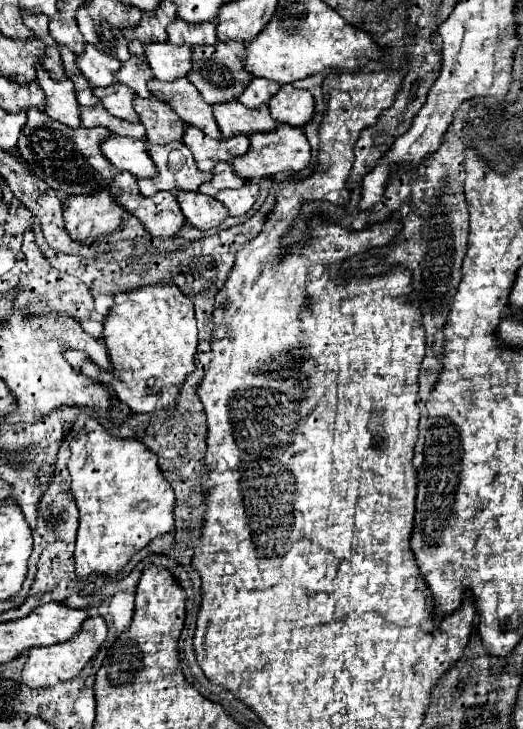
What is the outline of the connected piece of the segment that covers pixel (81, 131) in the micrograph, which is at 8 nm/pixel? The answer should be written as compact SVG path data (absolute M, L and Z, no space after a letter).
M29 109L27 123L23 127L17 147L23 159L29 163L31 171L39 179L47 181L47 185L51 185L61 197L91 195L91 193L109 189L111 181L115 179L115 167L107 163L107 159L103 157L103 151L99 149L99 145L111 135L113 133L105 127L69 129L67 125L47 117L47 113Z

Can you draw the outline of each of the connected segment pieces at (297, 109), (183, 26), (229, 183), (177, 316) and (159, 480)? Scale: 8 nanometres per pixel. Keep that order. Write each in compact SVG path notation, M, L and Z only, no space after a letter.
M283 85L281 91L269 101L269 109L275 121L303 127L313 119L315 101L309 91L295 89L293 85Z
M177 19L173 25L167 27L167 35L173 45L191 45L191 47L213 45L213 43L217 43L215 29L217 29L217 25L213 21L189 25L189 23Z
M217 163L215 169L213 169L213 179L203 183L199 187L199 191L213 197L221 189L239 189L243 183L245 183L245 179L235 175L235 171L229 169L229 163Z
M173 283L149 285L149 287L117 293L115 305L105 319L105 345L107 345L107 353L113 365L111 373L97 369L97 365L93 365L89 357L81 351L67 349L65 359L71 363L75 371L89 375L93 381L109 385L119 397L119 401L123 401L133 413L151 413L155 409L175 409L175 401L177 401L179 389L183 387L185 377L195 371L197 327L195 327L191 299L187 299Z
M87 419L81 435L71 441L71 491L79 507L79 531L75 547L75 573L77 577L89 577L93 573L117 575L129 559L145 549L153 539L173 531L173 503L175 495L171 485L163 479L157 467L157 455L139 441L117 439L105 433L97 419Z

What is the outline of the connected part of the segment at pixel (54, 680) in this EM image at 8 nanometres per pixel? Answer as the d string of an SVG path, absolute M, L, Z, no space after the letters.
M89 617L83 627L81 633L61 645L51 645L51 647L35 647L29 651L29 659L23 667L23 681L31 687L31 689L47 689L51 685L57 685L61 681L71 681L75 677L81 675L81 671L85 669L85 665L97 655L101 643L107 637L107 625L103 621L103 617Z

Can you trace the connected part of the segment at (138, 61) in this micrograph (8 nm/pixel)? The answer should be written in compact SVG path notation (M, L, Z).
M131 41L129 43L129 53L131 53L131 59L121 65L119 73L115 73L115 79L119 83L131 87L135 91L135 95L147 99L147 97L151 97L151 91L147 89L147 83L155 75L151 73L151 67L147 65L145 45L139 43L139 41Z

